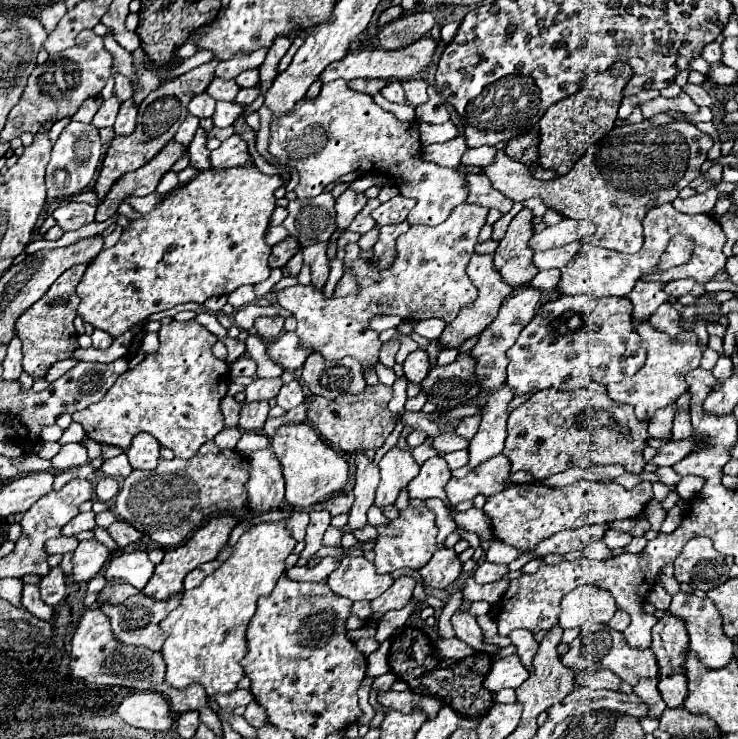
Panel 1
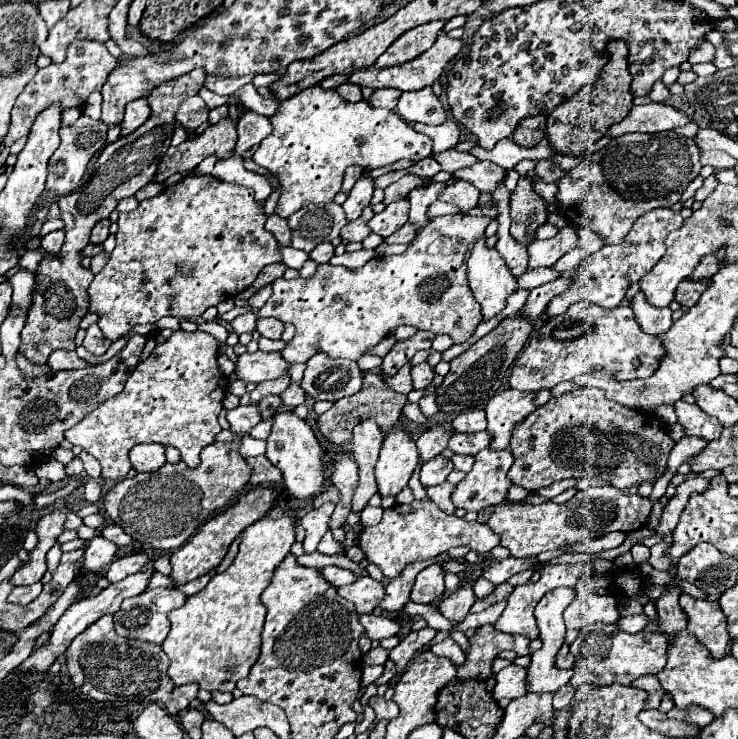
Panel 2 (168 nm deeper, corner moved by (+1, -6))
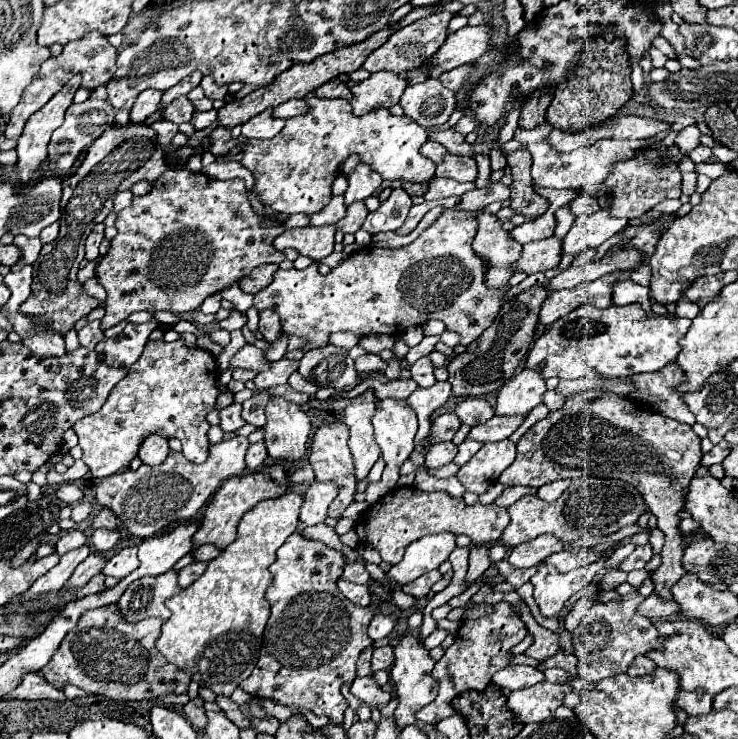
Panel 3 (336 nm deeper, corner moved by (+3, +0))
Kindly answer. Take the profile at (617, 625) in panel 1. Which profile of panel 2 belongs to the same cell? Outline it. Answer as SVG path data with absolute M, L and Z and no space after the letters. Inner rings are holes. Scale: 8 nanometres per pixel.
M641 614L641 616L627 616L627 618L619 618L617 626L623 630L623 632L629 632L629 634L635 634L635 632L641 632L645 626L649 624L647 616Z

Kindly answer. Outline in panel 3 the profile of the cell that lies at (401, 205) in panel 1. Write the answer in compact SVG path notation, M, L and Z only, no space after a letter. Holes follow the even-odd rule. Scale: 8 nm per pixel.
M397 188L391 192L391 196L367 216L363 230L373 234L379 232L389 232L389 230L399 230L407 218L407 212L411 208L411 198L403 188Z

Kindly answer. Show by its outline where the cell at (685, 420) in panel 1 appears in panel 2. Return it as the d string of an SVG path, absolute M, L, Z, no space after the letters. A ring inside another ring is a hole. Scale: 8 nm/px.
M683 400L675 402L675 412L679 424L685 430L685 436L697 436L703 440L715 440L721 436L721 422L713 416L707 416L697 404L687 404Z

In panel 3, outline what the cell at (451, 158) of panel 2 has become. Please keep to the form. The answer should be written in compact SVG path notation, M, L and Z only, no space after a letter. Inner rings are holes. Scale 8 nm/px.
M425 142L421 146L421 154L425 154L425 158L429 158L431 162L439 164L443 160L443 156L447 154L447 150L441 144L437 144L437 142Z

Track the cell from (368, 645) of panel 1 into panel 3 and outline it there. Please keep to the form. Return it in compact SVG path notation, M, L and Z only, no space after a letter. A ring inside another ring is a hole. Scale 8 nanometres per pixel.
M383 646L373 650L373 660L371 660L371 668L373 672L377 670L387 670L393 664L393 648L391 646Z

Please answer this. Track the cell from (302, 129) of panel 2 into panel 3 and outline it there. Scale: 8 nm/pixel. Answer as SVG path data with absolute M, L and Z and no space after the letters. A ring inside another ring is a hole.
M315 94L305 96L305 102L311 106L309 114L305 116L295 116L289 118L285 128L271 140L247 140L247 138L231 138L229 132L221 132L217 126L209 134L209 152L215 154L217 158L223 154L229 154L233 148L241 146L243 158L241 164L253 172L255 184L253 192L261 200L261 204L269 206L275 212L285 212L285 214L317 214L321 212L331 198L331 184L335 176L339 174L339 166L349 154L359 154L361 162L373 166L383 180L401 180L401 182L427 182L435 174L435 164L429 162L419 154L419 148L427 142L427 130L413 122L409 116L393 116L389 110L373 110L361 118L353 116L351 112L351 102L337 98L337 100L325 100L325 98L315 98Z

